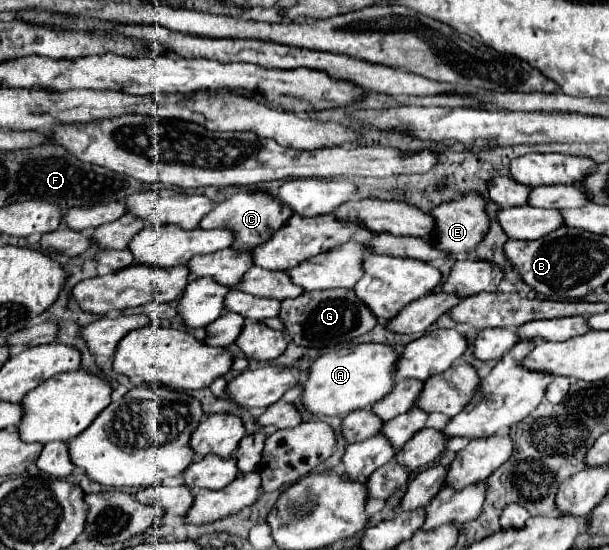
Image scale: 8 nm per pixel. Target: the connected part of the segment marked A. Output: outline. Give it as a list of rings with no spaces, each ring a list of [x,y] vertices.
[[[359,343],[317,357],[303,381],[301,403],[305,411],[325,417],[345,417],[351,411],[373,407],[395,385],[391,375],[395,371],[395,359],[399,359],[399,353],[379,343]]]

